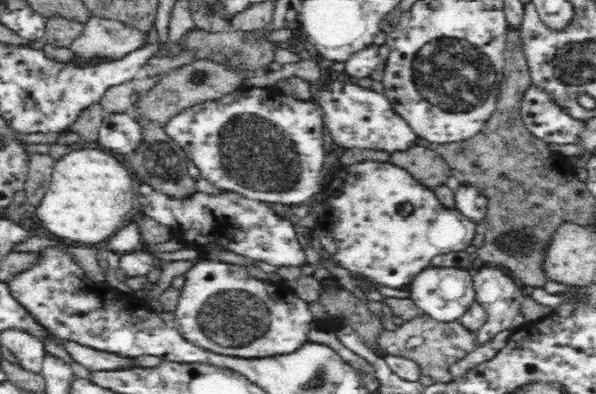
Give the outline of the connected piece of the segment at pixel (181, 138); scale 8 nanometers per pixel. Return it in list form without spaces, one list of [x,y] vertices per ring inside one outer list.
[[[278,87],[272,90],[246,88],[246,92],[236,92],[236,96],[225,96],[220,100],[191,106],[171,118],[164,127],[168,136],[187,152],[201,176],[220,191],[231,191],[254,201],[286,206],[302,204],[324,190],[322,184],[326,182],[322,169],[325,153],[322,116],[319,104],[290,97]]]

